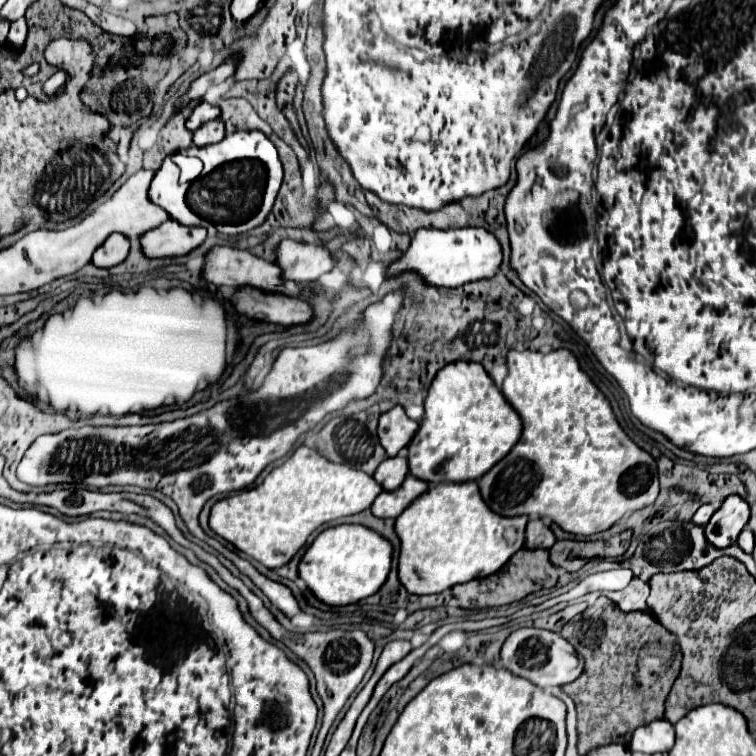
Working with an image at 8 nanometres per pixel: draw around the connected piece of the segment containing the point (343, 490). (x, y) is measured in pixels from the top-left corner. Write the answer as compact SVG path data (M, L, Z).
M299 446L285 464L267 474L263 484L219 500L211 508L209 526L247 556L275 570L287 566L317 528L369 508L381 490L373 476L335 464L309 446Z

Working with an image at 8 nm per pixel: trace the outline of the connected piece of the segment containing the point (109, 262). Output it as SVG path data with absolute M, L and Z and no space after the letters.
M113 232L113 236L109 236L105 240L105 244L101 244L95 254L93 254L93 264L99 268L111 268L121 264L129 254L129 238L121 236L119 232Z

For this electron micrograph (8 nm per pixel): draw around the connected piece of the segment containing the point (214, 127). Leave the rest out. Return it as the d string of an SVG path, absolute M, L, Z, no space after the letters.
M213 120L203 124L201 128L197 128L193 132L193 144L195 146L209 146L209 144L217 144L221 138L225 138L225 128L221 120Z

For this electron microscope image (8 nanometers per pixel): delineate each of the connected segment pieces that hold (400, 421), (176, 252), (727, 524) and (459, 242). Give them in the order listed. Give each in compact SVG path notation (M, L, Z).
M393 406L391 410L381 414L377 434L387 456L397 456L397 452L411 442L417 430L419 422L411 420L401 406Z
M167 220L157 228L149 230L141 238L141 248L147 258L163 256L183 256L197 248L207 236L205 228L193 228L177 224L177 220Z
M727 496L705 526L705 536L715 548L731 546L749 520L749 504L741 496Z
M421 228L411 240L407 252L389 268L389 274L399 274L403 270L419 272L427 284L433 286L463 286L467 282L493 278L503 264L501 242L489 232L489 228L459 228L459 230L435 230Z

